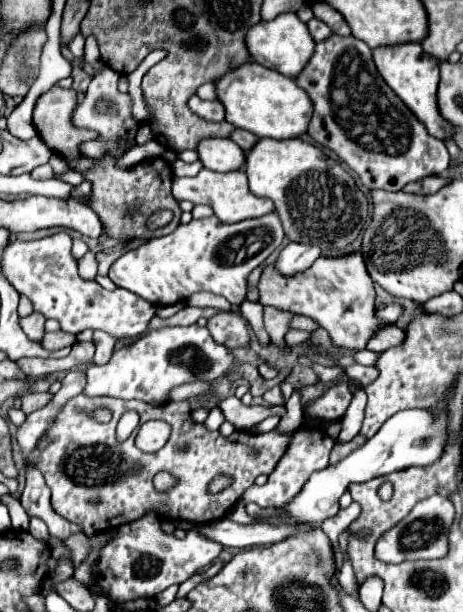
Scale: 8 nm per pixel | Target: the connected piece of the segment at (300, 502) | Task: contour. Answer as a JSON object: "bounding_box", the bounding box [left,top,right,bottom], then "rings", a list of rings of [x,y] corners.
{"bounding_box":[229,403,447,525],"rings":[[[445,403],[439,405],[439,411],[407,409],[407,411],[395,413],[391,419],[385,421],[385,425],[371,439],[367,439],[361,447],[351,451],[339,463],[329,465],[321,471],[315,471],[309,477],[309,481],[303,485],[301,493],[283,507],[281,515],[257,519],[257,517],[251,517],[245,511],[245,503],[239,501],[229,513],[229,519],[239,525],[253,525],[259,521],[265,521],[269,525],[291,525],[291,523],[293,525],[321,525],[325,519],[337,515],[339,497],[349,489],[351,483],[363,483],[373,477],[389,475],[393,471],[401,471],[401,469],[415,467],[415,465],[417,467],[431,465],[441,455],[441,449],[445,445],[445,425],[447,425]]]}

